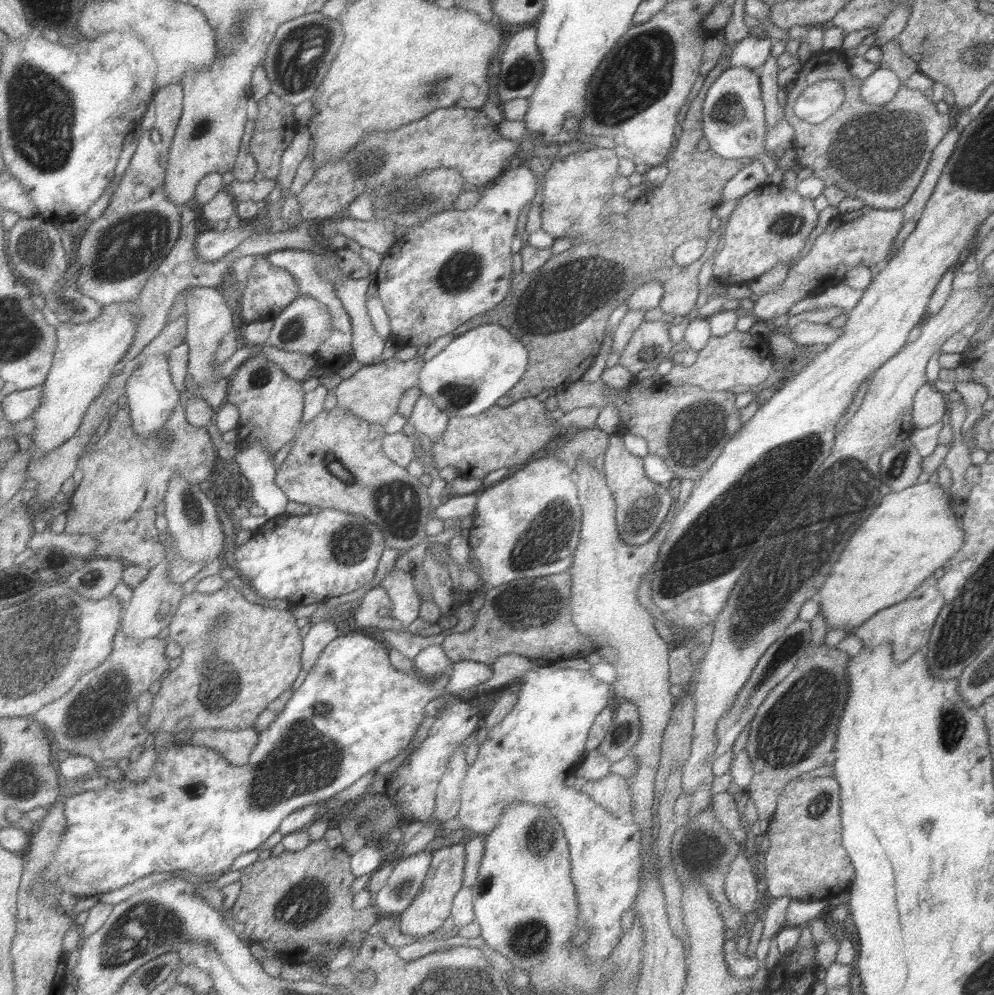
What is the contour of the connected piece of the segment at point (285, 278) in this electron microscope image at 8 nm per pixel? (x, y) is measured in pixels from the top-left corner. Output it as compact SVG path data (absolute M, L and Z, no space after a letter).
M259 256L255 260L255 268L251 270L249 278L247 278L247 286L245 286L245 294L243 294L243 320L251 320L251 322L267 322L267 320L277 320L293 302L295 298L301 296L301 280L297 276L293 276L289 270L273 266L271 260L267 256Z

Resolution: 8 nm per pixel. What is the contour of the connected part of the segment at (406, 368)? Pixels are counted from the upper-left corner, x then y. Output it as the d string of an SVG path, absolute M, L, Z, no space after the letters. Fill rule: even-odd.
M393 358L393 360L385 360L381 364L375 364L375 366L365 366L353 378L341 382L341 386L337 388L339 404L343 408L353 410L355 416L361 420L385 426L393 418L393 414L399 414L403 396L411 388L421 386L421 372L423 372L425 364L427 364L425 358L413 358L409 362L397 362Z

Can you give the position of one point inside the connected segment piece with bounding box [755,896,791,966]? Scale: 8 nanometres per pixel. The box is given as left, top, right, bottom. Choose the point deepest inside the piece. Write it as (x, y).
(773, 919)

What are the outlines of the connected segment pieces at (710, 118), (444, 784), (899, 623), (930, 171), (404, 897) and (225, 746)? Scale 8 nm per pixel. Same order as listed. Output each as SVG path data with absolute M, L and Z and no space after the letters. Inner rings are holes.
M731 68L711 84L703 100L703 138L715 154L727 160L749 158L765 152L765 106L761 100L761 84L757 70L751 68Z
M459 750L451 764L449 770L445 772L445 778L441 780L439 788L439 798L437 798L437 810L435 810L435 822L441 826L447 824L449 820L457 818L461 812L463 804L463 782L467 780L469 772L469 760L467 760L467 750Z
M927 578L903 602L875 612L867 622L863 622L861 626L857 626L851 632L853 632L853 636L857 636L861 640L863 646L875 648L879 644L893 644L893 658L895 658L895 662L901 664L901 662L909 660L909 656L913 656L917 650L921 650L929 644L935 620L937 620L943 604L945 604L945 598L935 588L935 578Z
M951 128L951 130L943 136L943 140L939 142L939 146L933 150L931 162L929 162L929 166L927 166L927 170L925 170L925 174L923 174L919 186L917 186L915 192L911 194L911 200L907 200L907 204L901 208L901 210L903 210L903 224L909 222L909 220L921 218L921 212L923 212L923 208L925 208L929 196L933 194L933 188L937 186L937 180L939 180L939 176L941 176L941 172L943 172L943 166L947 164L951 152L953 152L953 148L955 148L955 142L957 142L959 134L961 134L959 128Z
M431 850L413 854L409 858L401 858L393 866L393 876L389 884L377 894L375 906L383 914L403 914L411 904L417 900L417 896L423 892L425 882L429 878L431 866L433 866L435 854Z
M203 728L195 734L189 734L189 744L199 744L221 752L227 762L233 766L247 766L255 748L259 746L261 734L253 728L245 730L221 730L221 728Z

